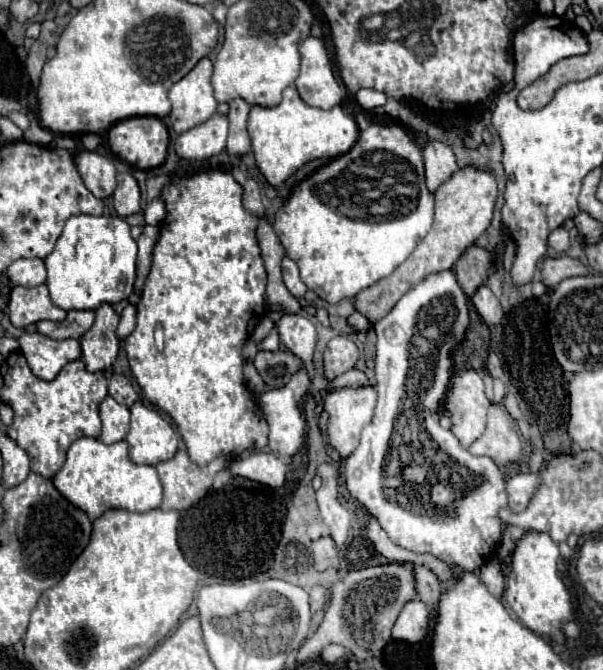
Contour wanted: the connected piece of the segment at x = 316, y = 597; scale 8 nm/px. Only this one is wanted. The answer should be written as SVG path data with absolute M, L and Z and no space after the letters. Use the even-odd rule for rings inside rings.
M316 586L312 592L310 592L310 598L312 598L312 612L318 612L326 606L326 590L322 586Z

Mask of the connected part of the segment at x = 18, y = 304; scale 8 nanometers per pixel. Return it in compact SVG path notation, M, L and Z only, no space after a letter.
M44 284L34 288L14 286L10 294L8 314L10 314L10 322L18 328L28 328L40 320L66 318L66 310L52 304L48 288Z

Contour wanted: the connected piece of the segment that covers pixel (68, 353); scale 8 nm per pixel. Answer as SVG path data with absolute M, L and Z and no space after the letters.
M36 330L24 332L18 338L18 344L32 374L46 382L54 380L68 362L78 360L82 356L82 348L78 340L74 338L52 340Z

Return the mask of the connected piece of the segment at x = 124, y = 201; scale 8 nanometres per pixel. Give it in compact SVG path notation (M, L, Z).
M118 172L118 184L112 198L120 216L130 216L140 210L140 188L130 172Z

